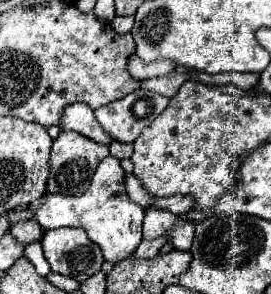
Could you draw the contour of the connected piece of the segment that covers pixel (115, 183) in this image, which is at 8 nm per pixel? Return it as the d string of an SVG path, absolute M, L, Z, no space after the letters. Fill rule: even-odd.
M106 157L92 179L92 185L88 191L80 197L62 197L62 195L48 195L30 205L34 211L34 219L40 223L40 227L58 229L58 227L82 227L88 237L102 249L102 255L110 263L118 263L126 259L126 255L134 253L138 243L142 241L142 219L144 209L132 203L124 189L124 171L120 167L120 161L116 157Z

